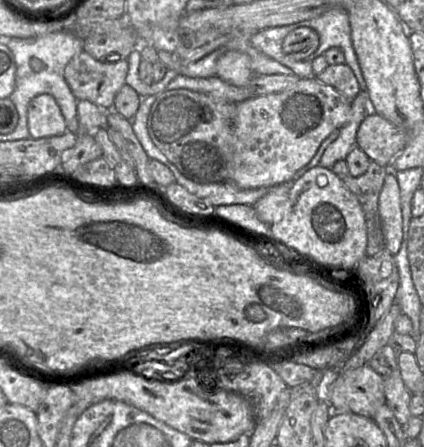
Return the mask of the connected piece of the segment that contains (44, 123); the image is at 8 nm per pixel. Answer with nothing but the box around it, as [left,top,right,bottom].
[27,94,66,139]

